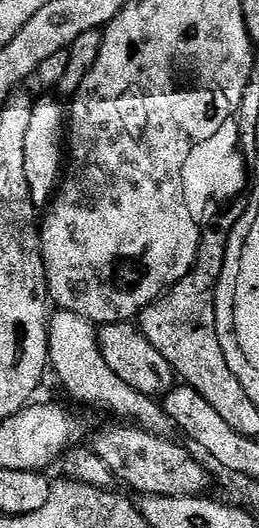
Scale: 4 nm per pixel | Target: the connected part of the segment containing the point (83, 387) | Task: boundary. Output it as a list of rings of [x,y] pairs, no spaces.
[[[56,311],[50,317],[47,329],[47,354],[49,368],[63,388],[75,400],[83,404],[92,404],[95,408],[104,408],[115,416],[124,416],[124,421],[137,422],[138,427],[156,434],[167,434],[172,431],[170,418],[164,414],[162,407],[152,397],[142,396],[137,390],[125,386],[109,366],[105,366],[105,358],[101,358],[99,337],[96,325],[84,316],[72,312]]]

